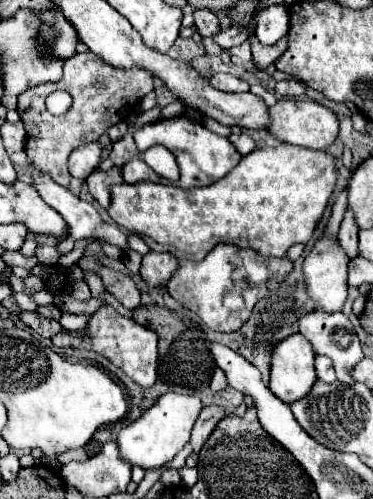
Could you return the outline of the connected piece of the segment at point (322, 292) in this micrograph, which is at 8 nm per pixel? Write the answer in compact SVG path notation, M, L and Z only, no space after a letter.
M320 237L312 251L304 259L304 281L306 281L306 293L314 301L314 309L324 311L324 313L336 313L342 311L344 301L346 301L346 289L348 289L348 263L346 255L342 253L342 247L338 245L336 239Z

